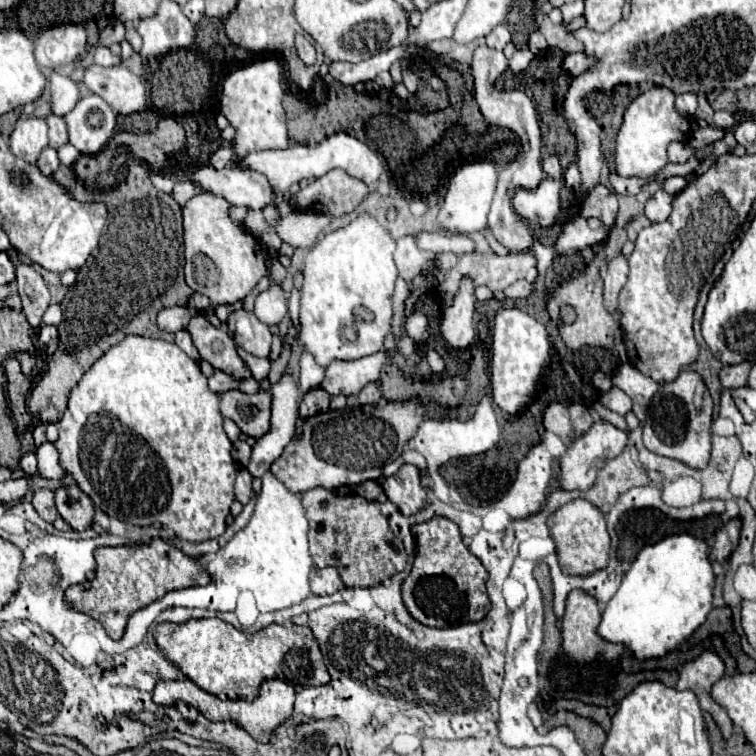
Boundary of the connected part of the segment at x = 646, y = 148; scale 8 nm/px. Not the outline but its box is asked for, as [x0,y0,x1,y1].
[616,86,690,176]

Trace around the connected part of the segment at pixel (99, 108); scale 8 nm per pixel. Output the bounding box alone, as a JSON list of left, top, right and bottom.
[64,94,116,154]

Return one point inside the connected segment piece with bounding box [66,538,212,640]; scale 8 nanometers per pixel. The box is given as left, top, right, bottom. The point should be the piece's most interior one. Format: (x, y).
(128, 578)

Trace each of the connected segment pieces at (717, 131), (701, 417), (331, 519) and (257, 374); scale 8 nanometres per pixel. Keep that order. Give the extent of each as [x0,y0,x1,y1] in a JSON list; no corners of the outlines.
[[689,124,739,148],[644,370,712,468],[302,486,408,586],[238,350,270,380]]

